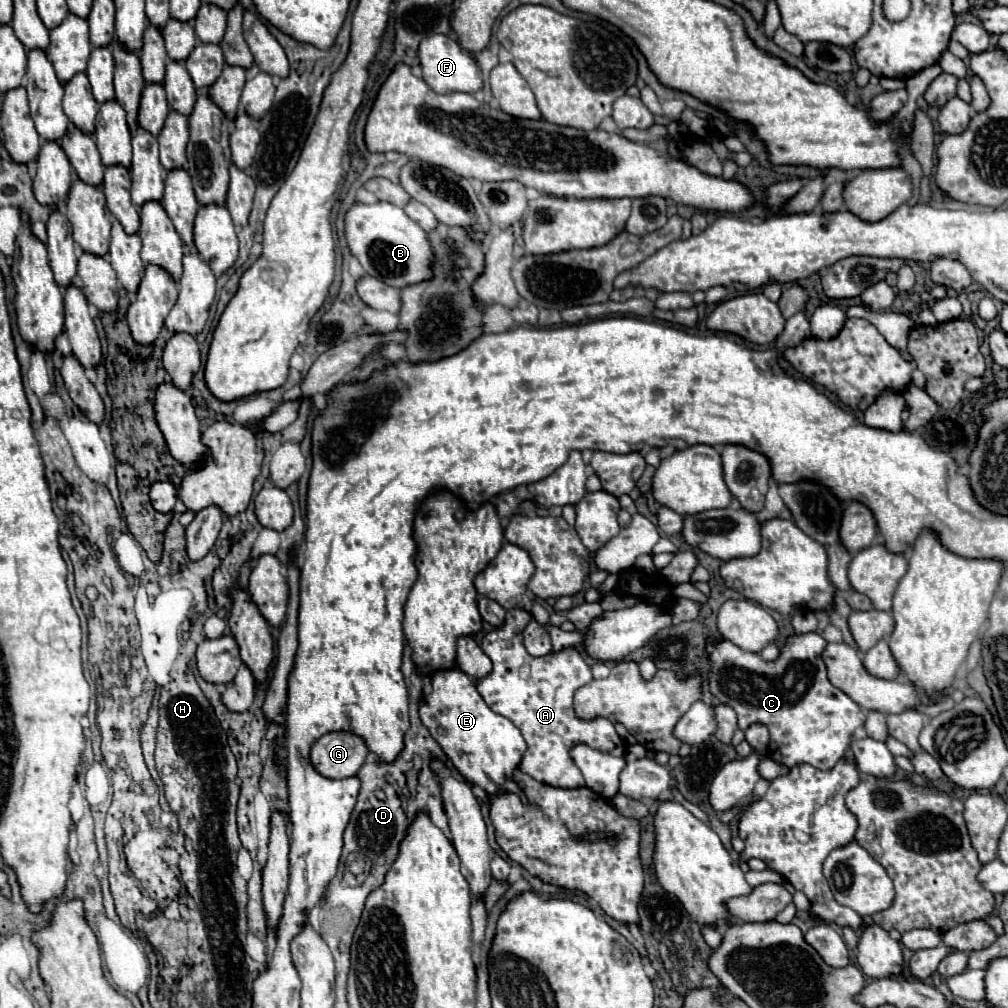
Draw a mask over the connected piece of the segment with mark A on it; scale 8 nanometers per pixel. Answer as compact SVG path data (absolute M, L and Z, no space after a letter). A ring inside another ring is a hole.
M510 609L506 613L506 623L484 635L482 651L492 659L492 671L476 681L476 689L494 713L510 719L520 729L528 745L520 761L520 769L524 773L552 787L582 787L584 777L568 757L572 743L586 743L596 749L608 749L620 757L626 753L626 745L618 737L610 719L598 717L594 721L582 721L574 713L574 693L592 681L590 667L578 651L564 649L544 657L530 657L526 653L522 643L522 629L530 619L530 613Z

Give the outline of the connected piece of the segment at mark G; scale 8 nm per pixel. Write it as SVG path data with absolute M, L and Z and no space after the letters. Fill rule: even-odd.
M326 733L310 749L312 767L328 779L346 779L358 773L368 749L350 733Z

